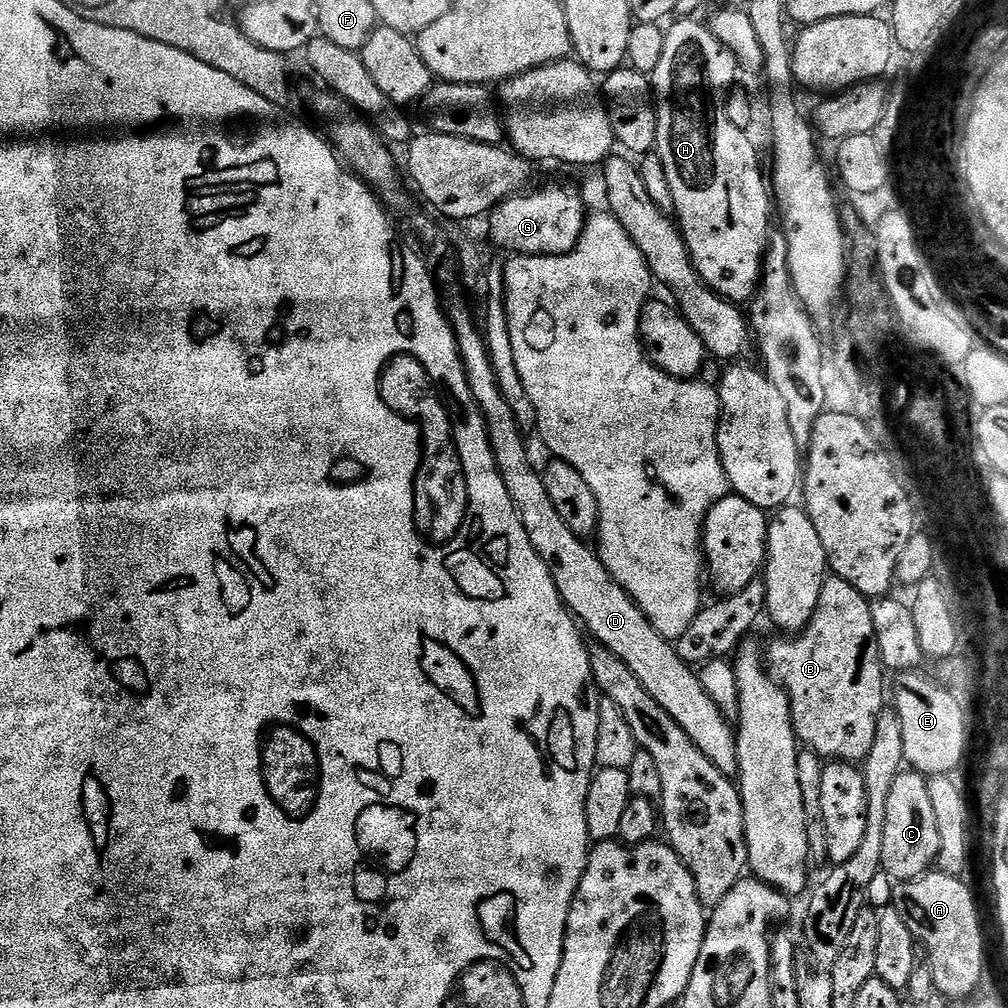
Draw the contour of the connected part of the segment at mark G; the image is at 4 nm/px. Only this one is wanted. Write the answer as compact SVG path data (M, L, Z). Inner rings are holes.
M548 184L537 192L508 197L487 217L488 232L492 240L508 254L517 256L561 256L573 252L584 232L584 200L576 188L568 184Z

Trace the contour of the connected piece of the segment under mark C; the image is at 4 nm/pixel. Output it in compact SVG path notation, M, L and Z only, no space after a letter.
M901 771L890 786L890 799L886 801L886 835L882 845L882 870L894 882L916 880L929 871L940 859L938 818L934 818L934 805L930 802L928 780L919 772Z

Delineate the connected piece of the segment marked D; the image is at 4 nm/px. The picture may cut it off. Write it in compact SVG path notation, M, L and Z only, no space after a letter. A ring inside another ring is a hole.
M460 296L454 297L449 304L447 301L446 315L458 342L470 394L474 394L474 402L478 402L480 413L484 416L494 462L502 474L502 482L506 482L506 494L510 494L514 502L518 518L526 530L526 538L530 538L530 546L534 546L550 570L565 608L578 618L587 635L591 639L593 636L599 647L609 648L618 654L622 662L626 662L626 666L630 666L630 670L634 670L638 682L646 686L646 694L650 694L650 698L654 698L654 702L658 702L658 706L662 706L662 710L666 710L666 714L670 714L670 718L674 718L674 722L686 730L686 738L690 738L690 742L694 742L694 746L698 746L698 750L702 750L702 754L706 754L706 758L710 758L710 762L714 762L722 774L735 777L738 773L738 754L736 734L729 717L724 716L714 698L706 694L706 686L702 686L697 669L678 655L675 643L658 634L626 589L614 582L601 562L597 549L576 536L574 530L562 522L558 509L554 507L554 498L550 498L550 493L546 491L541 469L532 465L528 440L520 431L514 411L510 410L509 403L499 390L485 333L479 323L476 325L467 302Z

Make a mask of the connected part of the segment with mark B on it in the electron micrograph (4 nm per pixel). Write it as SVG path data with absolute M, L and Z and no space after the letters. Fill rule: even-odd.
M829 575L828 581L824 583L822 598L814 610L814 618L804 627L803 632L793 635L791 638L780 638L776 640L769 648L766 648L766 667L768 673L777 684L782 685L790 698L792 707L792 721L796 731L796 739L805 749L818 753L828 762L863 762L870 754L874 746L874 736L878 734L878 720L881 712L885 711L884 704L884 675L886 669L883 662L880 661L880 651L878 650L878 638L874 634L874 618L872 617L872 606L869 597L863 596L850 582L846 582L841 576Z

